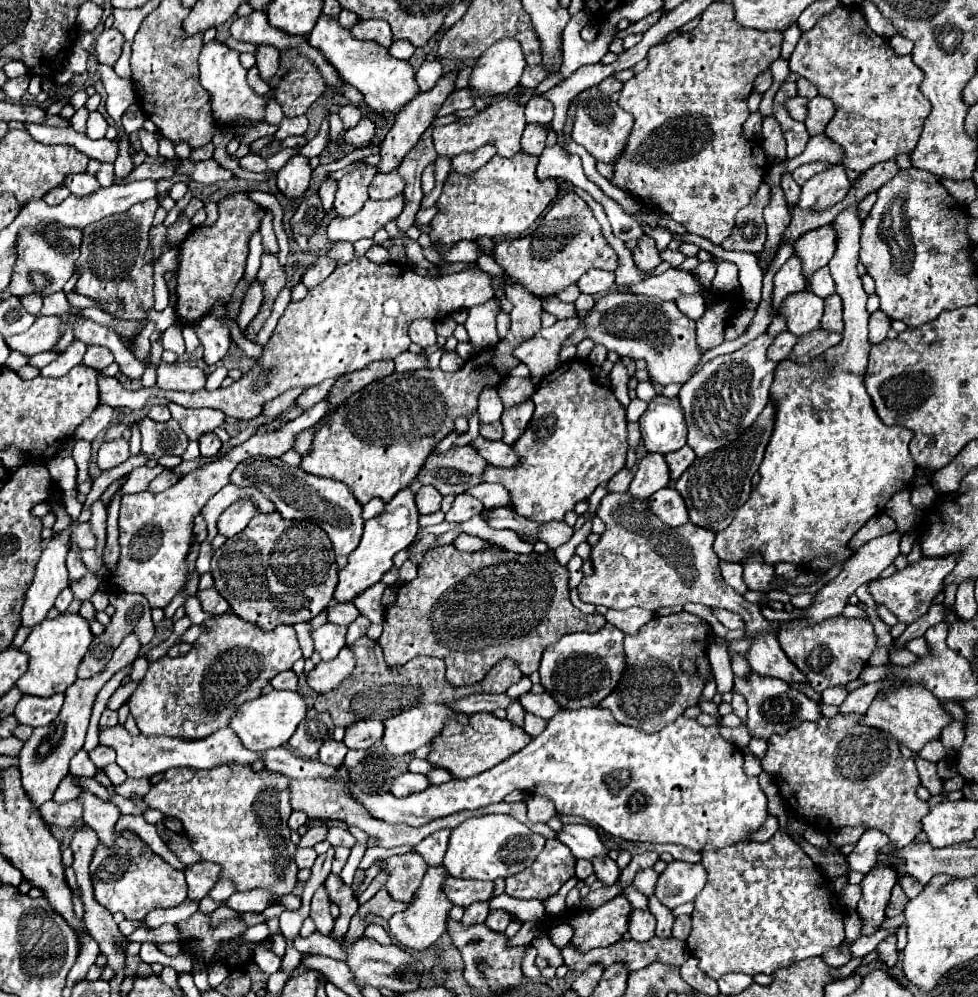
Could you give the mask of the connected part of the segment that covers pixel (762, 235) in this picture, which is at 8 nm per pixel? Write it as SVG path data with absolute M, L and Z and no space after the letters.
M762 183L752 203L736 213L736 227L732 235L722 243L728 251L748 251L760 253L766 243L766 223L762 217L764 207L770 201L770 185Z

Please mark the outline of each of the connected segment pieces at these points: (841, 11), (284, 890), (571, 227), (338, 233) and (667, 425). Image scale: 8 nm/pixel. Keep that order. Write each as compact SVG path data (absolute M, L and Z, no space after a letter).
M838 7L834 13L822 17L810 31L802 33L792 57L790 69L818 87L818 93L830 97L836 103L836 115L828 123L824 135L844 147L844 165L848 169L850 181L856 181L860 173L870 169L880 161L888 161L898 155L912 155L920 129L932 111L930 101L920 93L920 81L924 71L914 65L912 55L896 55L886 37L876 35L858 7Z
M220 765L210 771L200 769L168 769L164 779L152 787L144 801L162 811L166 817L178 817L184 825L188 837L192 837L192 849L204 861L220 865L218 879L228 879L234 883L236 891L264 889L278 895L288 895L296 887L298 865L294 861L296 845L290 841L288 817L292 813L288 795L288 777L272 771L254 773L248 765Z
M566 193L542 217L538 231L528 237L498 241L492 249L494 261L504 269L504 275L520 283L532 295L544 299L574 285L588 269L616 271L618 259L610 243L604 239L592 209L576 193Z
M398 193L388 201L368 199L364 207L352 217L346 217L346 219L334 217L328 225L328 239L330 241L342 239L342 241L356 243L358 239L374 237L376 231L380 231L388 221L396 219L402 213L404 205L406 205L404 193Z
M656 395L640 417L640 433L650 453L670 453L686 445L686 423L678 397Z

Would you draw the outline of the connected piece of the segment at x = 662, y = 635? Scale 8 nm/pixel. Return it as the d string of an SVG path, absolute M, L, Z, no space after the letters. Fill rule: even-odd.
M680 611L668 617L650 619L636 635L624 635L626 669L618 687L600 701L600 707L610 709L614 719L622 725L636 727L644 733L662 731L666 725L676 721L686 707L698 705L708 679L700 675L696 659L708 655L710 633L710 623ZM682 659L690 659L694 663L694 673L682 669Z

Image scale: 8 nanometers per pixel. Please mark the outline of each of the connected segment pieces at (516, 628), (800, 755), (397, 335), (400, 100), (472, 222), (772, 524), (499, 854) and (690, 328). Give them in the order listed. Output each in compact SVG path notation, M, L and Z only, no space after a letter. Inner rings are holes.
M454 545L432 549L418 565L416 579L398 589L396 603L386 611L384 631L378 639L378 645L382 647L390 667L404 665L418 655L444 659L446 681L454 687L466 687L482 681L492 665L502 659L516 661L522 675L532 675L540 667L544 649L556 643L562 635L576 631L596 633L606 623L604 615L584 615L570 605L568 581L570 571L556 561L554 551L548 551L546 555L518 555L498 545L488 545L474 553L458 551Z
M838 713L836 717L828 719L822 717L820 721L804 721L800 727L790 729L786 735L774 735L768 741L768 753L762 759L762 769L776 779L782 799L788 803L794 815L804 817L810 825L820 829L840 829L840 827L864 827L864 829L880 829L888 839L890 845L908 845L920 831L922 817L930 811L930 805L918 799L916 789L920 787L920 775L916 771L914 759L908 759L908 765L900 757L896 743L884 733L876 731L874 727L860 725L862 715Z
M354 257L350 263L336 267L324 283L312 287L302 301L286 307L264 349L264 357L230 387L196 393L162 391L158 387L128 391L116 377L110 379L104 377L102 371L96 371L100 403L114 409L142 409L148 399L156 395L184 407L212 407L224 411L228 417L248 421L260 415L266 401L272 401L288 389L314 387L324 379L336 379L344 373L364 369L372 361L396 359L400 353L408 351L412 343L408 325L418 317L440 321L458 309L470 309L492 297L494 289L490 277L480 269L424 277L406 263L376 265L368 257Z
M322 15L316 27L312 29L312 33L308 35L308 43L312 47L318 47L324 53L324 57L336 67L338 75L344 81L348 81L348 85L356 87L364 95L368 107L372 107L378 113L396 115L400 109L404 109L404 105L408 105L408 101L412 101L420 93L415 80L416 69L410 61L394 59L388 53L388 49L378 45L376 41L354 39L344 27L340 27L336 19ZM346 67L348 67L348 73L346 73Z
M520 151L514 157L494 155L484 167L480 167L472 175L460 175L450 171L442 195L436 203L438 215L432 219L432 241L440 241L444 247L452 247L452 243L460 239L478 239L480 235L488 237L504 237L526 231L542 211L556 201L558 183L556 179L540 181L536 177L538 159Z
M856 205L842 211L832 225L838 231L838 247L828 267L836 283L836 293L844 303L844 339L836 347L826 349L810 363L796 365L796 361L790 359L778 363L774 383L770 387L770 399L776 401L776 421L760 465L762 479L752 491L750 499L738 509L734 521L726 529L716 533L714 551L724 561L740 561L748 551L758 551L770 565L788 561L814 571L828 571L832 565L844 563L852 555L852 551L848 549L850 537L870 517L880 513L878 505L886 505L902 489L918 489L930 483L930 477L918 475L918 467L914 465L908 451L914 433L898 425L884 425L864 385L864 373L872 343L868 339L868 295L856 273L860 251L860 221L856 217Z
M482 815L476 819L468 819L452 829L444 867L452 877L494 881L498 877L520 873L522 869L532 865L532 861L536 861L536 857L542 853L544 843L544 835L532 833L524 823L510 815Z
M608 293L598 299L588 311L588 317L584 317L584 327L576 329L563 346L578 345L584 337L602 343L608 351L616 351L620 357L644 359L652 379L660 385L688 381L702 355L694 341L694 321L682 315L676 303L660 301L656 297L636 297L632 293Z

